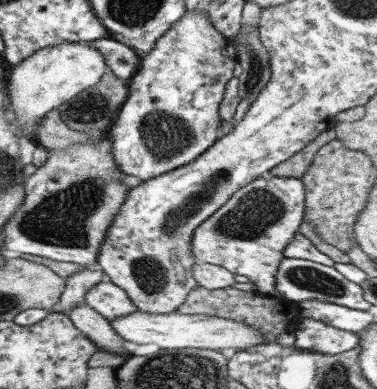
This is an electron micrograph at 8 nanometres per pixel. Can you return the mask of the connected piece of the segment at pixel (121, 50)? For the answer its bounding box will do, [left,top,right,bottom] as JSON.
[81,37,141,82]

